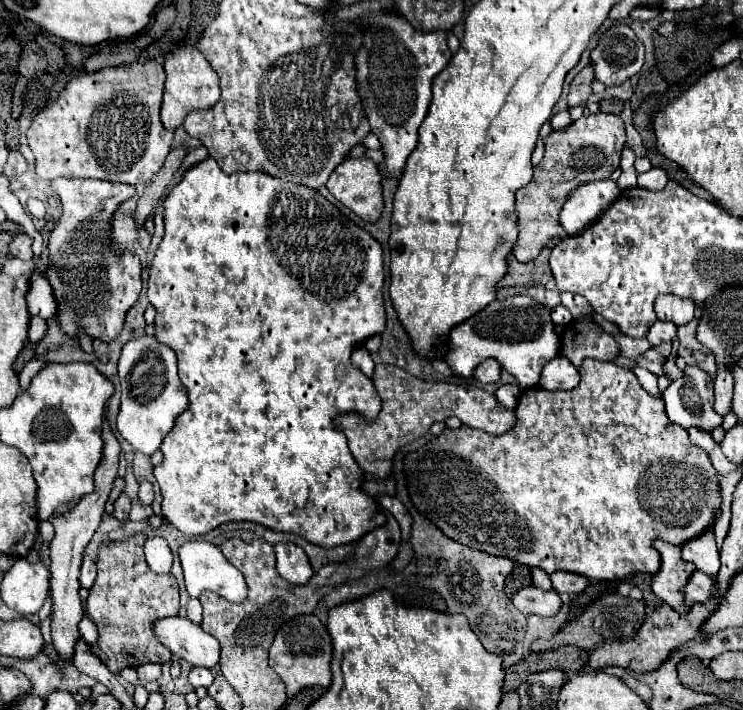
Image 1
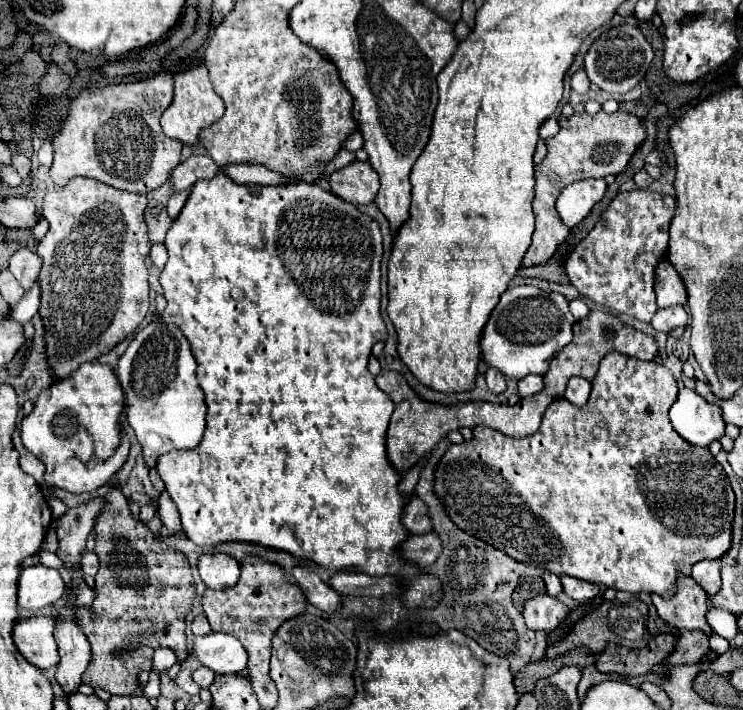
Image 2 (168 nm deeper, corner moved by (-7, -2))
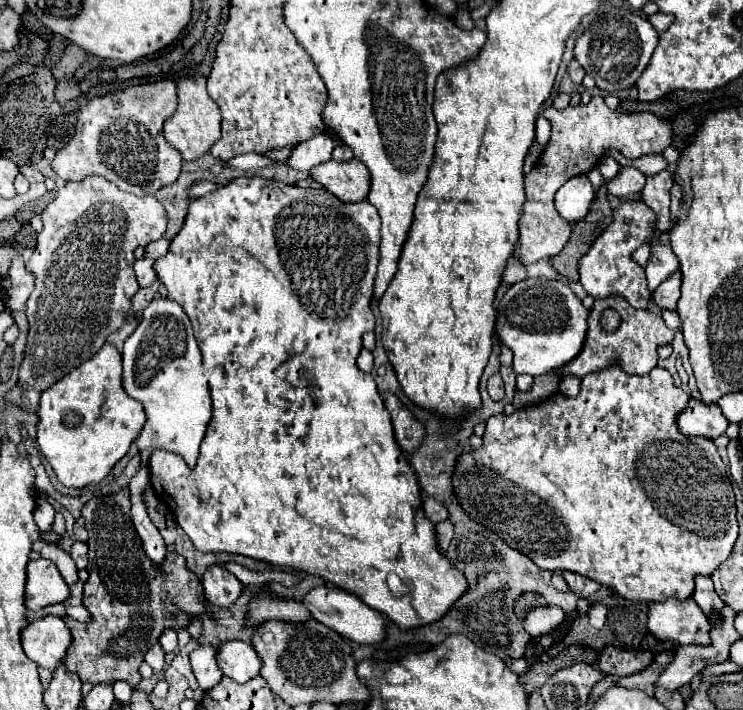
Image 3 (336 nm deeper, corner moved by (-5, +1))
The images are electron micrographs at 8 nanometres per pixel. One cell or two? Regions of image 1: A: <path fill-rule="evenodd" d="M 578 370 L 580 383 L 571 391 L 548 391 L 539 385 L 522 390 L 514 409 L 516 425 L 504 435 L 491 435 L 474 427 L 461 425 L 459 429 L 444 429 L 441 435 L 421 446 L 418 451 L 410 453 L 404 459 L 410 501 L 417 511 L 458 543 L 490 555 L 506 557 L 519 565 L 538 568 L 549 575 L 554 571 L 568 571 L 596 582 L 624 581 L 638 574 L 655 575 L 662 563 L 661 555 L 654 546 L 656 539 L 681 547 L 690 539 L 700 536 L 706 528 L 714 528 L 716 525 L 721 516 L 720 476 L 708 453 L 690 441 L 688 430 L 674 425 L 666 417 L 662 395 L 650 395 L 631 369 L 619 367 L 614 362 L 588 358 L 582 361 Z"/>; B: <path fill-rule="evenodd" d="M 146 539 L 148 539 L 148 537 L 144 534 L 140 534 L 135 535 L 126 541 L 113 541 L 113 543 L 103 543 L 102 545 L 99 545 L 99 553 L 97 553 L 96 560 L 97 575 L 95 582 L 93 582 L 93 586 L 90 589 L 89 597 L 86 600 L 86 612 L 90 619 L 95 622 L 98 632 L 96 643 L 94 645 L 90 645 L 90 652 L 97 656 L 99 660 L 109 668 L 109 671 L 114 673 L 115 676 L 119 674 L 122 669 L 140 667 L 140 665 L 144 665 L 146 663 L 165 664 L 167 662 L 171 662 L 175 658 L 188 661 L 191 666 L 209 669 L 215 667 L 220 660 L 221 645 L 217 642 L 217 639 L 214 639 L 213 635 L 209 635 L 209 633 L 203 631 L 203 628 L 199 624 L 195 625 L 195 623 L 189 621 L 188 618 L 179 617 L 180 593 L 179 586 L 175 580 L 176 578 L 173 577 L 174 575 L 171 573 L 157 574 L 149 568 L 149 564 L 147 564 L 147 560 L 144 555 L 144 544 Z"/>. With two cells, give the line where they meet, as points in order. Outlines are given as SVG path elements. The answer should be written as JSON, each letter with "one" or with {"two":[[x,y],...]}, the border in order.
{"A":"one","B":{"two":[[178,616],[171,615],[159,618],[152,627],[154,635],[175,657]]}}

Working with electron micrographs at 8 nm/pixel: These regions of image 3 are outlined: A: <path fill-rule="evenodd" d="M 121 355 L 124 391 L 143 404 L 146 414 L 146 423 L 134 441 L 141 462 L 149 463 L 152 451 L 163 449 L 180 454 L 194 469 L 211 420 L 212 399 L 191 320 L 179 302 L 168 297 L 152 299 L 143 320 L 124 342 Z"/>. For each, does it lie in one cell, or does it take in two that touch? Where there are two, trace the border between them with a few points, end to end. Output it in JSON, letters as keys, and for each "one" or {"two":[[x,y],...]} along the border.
{"A":"one"}

